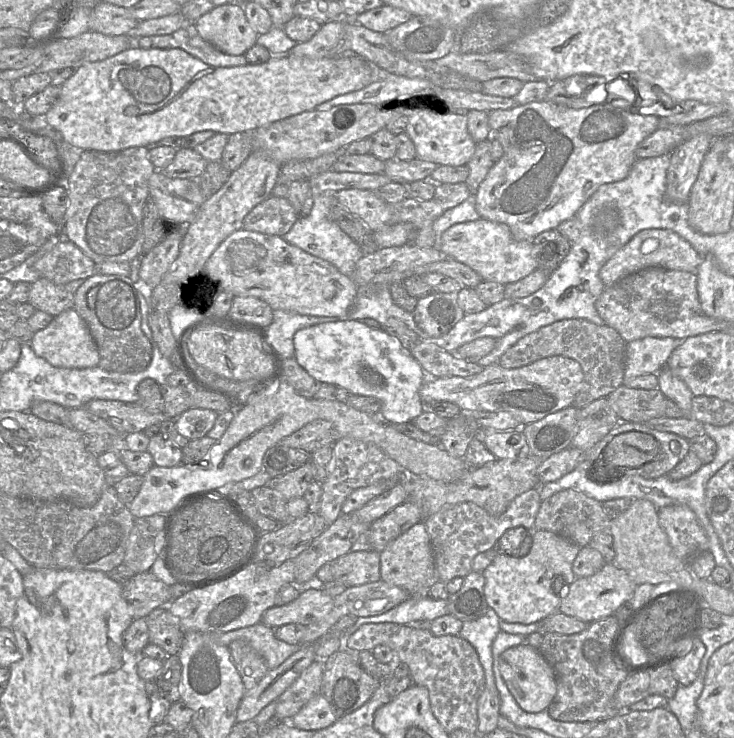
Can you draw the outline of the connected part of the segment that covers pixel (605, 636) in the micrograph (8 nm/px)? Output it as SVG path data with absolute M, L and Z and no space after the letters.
M615 616L591 622L580 633L563 635L548 632L539 647L540 654L555 673L557 692L547 710L549 715L564 722L599 722L615 717L621 711L614 707L614 694L628 677L610 654L610 642L619 620Z

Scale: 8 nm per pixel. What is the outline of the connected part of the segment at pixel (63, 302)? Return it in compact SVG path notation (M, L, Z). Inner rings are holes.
M40 278L30 286L28 302L36 310L55 317L74 307L74 294L67 291L65 286L57 285L46 278Z

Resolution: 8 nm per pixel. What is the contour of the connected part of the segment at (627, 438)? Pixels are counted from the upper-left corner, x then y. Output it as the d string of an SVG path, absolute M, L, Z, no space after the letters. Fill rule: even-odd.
M631 431L615 436L602 450L604 464L639 468L659 453L659 443L646 433Z

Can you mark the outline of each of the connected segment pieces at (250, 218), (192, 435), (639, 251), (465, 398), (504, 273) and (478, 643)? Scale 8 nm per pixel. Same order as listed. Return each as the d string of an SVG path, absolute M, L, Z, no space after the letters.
M270 196L244 218L243 229L283 237L298 219L286 197Z
M189 408L174 420L176 430L188 440L203 438L213 428L218 414L209 409Z
M645 229L635 234L601 267L599 276L605 286L610 286L625 276L651 267L695 272L702 257L688 241L670 229Z
M556 355L514 369L494 363L473 376L436 378L423 383L419 393L425 404L449 401L463 411L507 411L525 426L571 406L583 380L582 367L576 360Z
M483 218L451 226L438 238L438 248L447 258L471 267L483 281L507 285L538 268L532 241L517 241L506 224Z
M489 607L480 618L464 621L459 636L468 641L477 651L485 674L485 688L493 694L499 694L493 673L492 644L500 632L500 618Z

